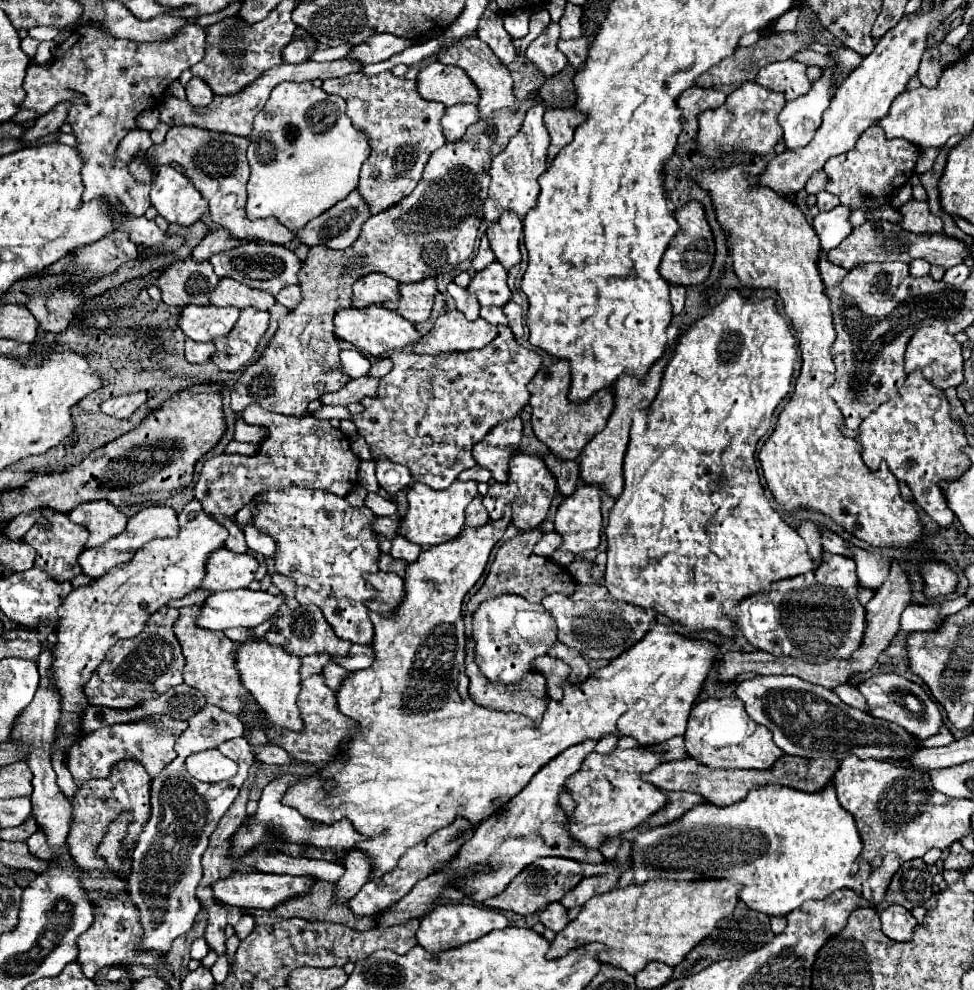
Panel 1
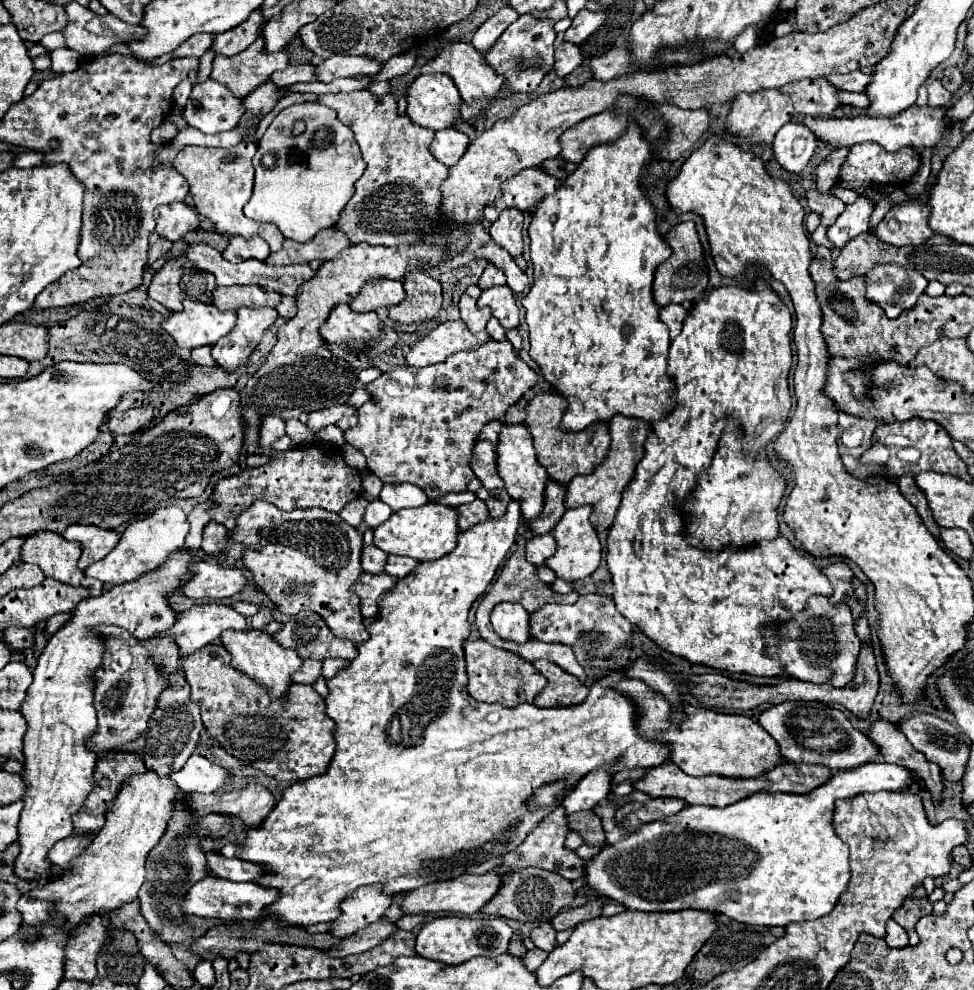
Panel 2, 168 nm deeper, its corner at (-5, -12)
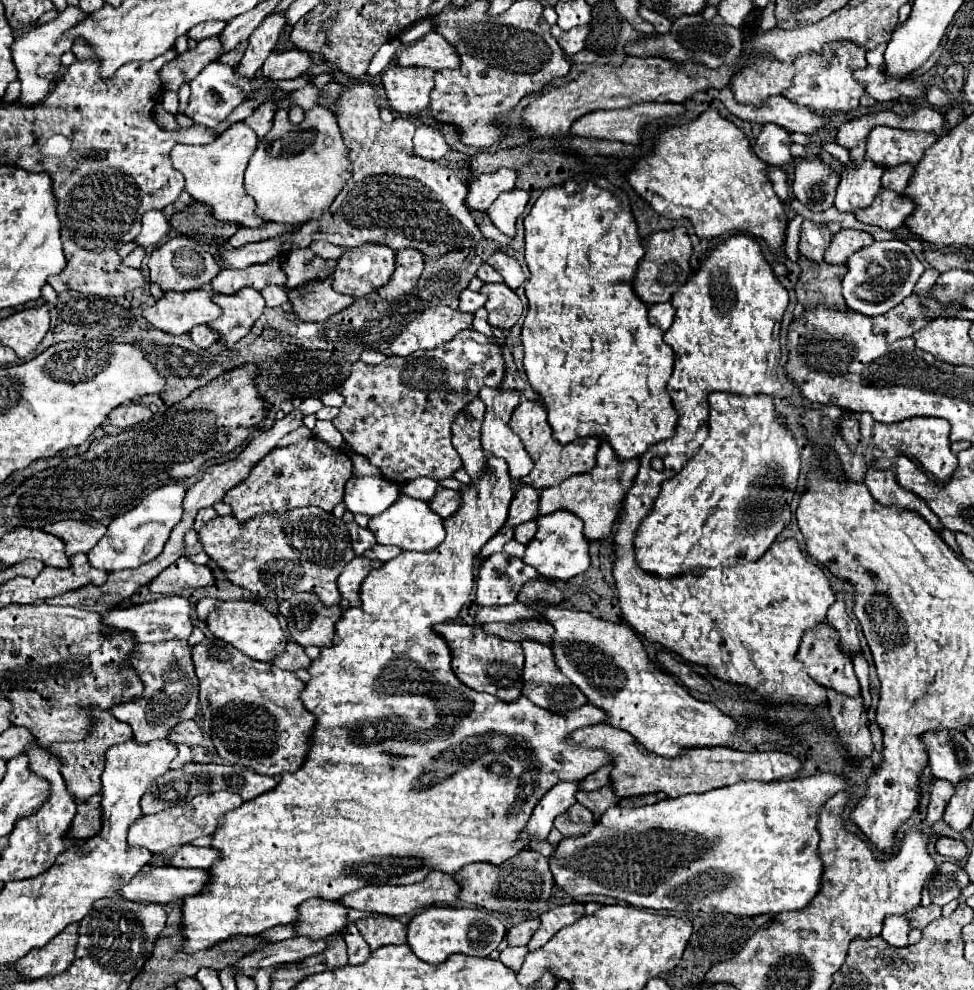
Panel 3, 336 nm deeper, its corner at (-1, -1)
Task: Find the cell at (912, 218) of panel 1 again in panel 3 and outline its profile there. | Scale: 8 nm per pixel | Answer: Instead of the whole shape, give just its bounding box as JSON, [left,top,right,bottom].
[856,190,914,230]

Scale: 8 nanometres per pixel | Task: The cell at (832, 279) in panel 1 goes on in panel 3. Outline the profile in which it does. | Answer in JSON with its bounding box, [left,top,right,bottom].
[800,220,832,262]

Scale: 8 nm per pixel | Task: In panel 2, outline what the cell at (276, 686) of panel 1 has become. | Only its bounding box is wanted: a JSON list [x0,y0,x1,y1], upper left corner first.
[222,629,302,697]

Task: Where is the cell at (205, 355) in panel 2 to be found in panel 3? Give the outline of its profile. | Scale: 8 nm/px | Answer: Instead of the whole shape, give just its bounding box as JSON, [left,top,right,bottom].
[190,326,218,348]

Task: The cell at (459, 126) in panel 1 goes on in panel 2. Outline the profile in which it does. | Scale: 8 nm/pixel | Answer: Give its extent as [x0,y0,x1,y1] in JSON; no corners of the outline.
[430,127,468,167]

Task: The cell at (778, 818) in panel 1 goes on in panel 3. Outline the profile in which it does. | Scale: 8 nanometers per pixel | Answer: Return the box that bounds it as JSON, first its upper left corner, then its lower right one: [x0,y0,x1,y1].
[550,772,848,916]

